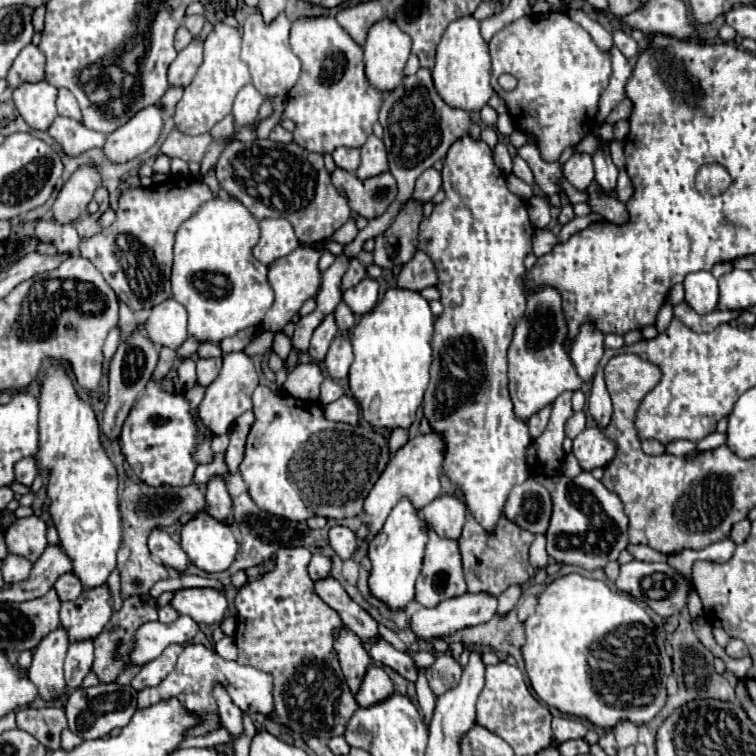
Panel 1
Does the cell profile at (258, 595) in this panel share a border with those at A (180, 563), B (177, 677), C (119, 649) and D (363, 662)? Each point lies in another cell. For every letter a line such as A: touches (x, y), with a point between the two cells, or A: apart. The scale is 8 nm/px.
A: apart
B: touches (265, 673)
C: apart
D: touches (339, 662)

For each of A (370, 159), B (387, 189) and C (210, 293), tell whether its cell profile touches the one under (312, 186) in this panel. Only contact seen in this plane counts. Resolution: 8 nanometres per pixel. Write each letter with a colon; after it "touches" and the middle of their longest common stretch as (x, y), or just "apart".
A: apart
B: touches (340, 194)
C: touches (245, 207)

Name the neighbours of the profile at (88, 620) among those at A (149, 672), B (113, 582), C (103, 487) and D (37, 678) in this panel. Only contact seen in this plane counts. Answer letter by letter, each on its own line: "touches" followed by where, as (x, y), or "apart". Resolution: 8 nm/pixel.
A: apart
B: touches (109, 590)
C: touches (95, 587)
D: touches (66, 632)

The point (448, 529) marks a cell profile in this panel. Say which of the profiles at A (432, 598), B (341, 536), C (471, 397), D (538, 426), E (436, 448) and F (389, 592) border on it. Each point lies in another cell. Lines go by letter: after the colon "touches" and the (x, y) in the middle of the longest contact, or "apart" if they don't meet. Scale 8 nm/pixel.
A: touches (441, 535)
B: apart
C: touches (466, 505)
D: apart
E: touches (431, 501)
F: touches (423, 519)

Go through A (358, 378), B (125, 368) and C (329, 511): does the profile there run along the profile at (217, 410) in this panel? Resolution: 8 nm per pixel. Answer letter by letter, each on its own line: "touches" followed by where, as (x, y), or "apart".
A: apart
B: apart
C: touches (251, 395)

